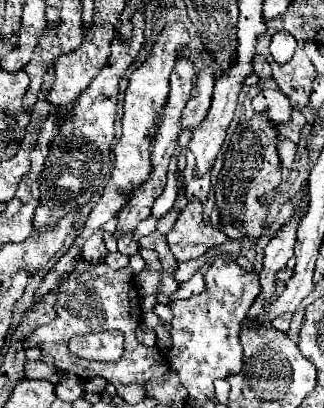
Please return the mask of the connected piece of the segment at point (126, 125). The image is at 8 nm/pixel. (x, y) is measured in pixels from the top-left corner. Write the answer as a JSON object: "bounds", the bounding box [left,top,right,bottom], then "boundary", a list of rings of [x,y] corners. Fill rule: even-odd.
{"bounds":[79,21,190,239],"boundary":[[[180,21],[168,23],[162,29],[162,33],[158,35],[158,41],[156,41],[150,57],[130,75],[130,83],[124,93],[122,137],[120,137],[118,145],[114,147],[112,179],[87,218],[79,236],[82,239],[88,239],[99,227],[114,218],[126,203],[126,194],[130,193],[136,185],[140,185],[142,181],[146,181],[146,175],[150,173],[150,145],[152,145],[150,129],[156,125],[158,117],[162,115],[162,109],[168,101],[168,89],[170,89],[168,77],[174,71],[176,59],[180,57],[180,53],[186,49],[188,43],[190,43],[190,35],[188,35],[186,25]]]}

